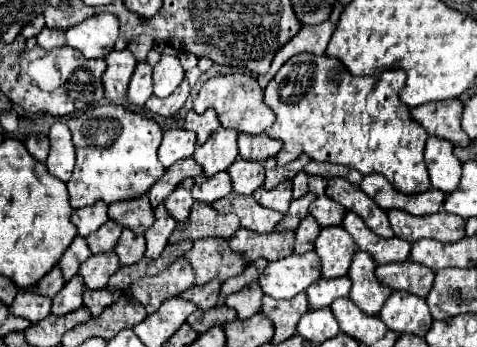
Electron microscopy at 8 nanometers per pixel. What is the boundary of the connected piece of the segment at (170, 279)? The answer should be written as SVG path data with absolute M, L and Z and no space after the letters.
M181 257L171 267L167 267L161 275L143 277L129 287L133 299L137 299L147 313L155 313L159 305L169 299L181 295L185 289L193 287L193 267L189 267L187 259Z

